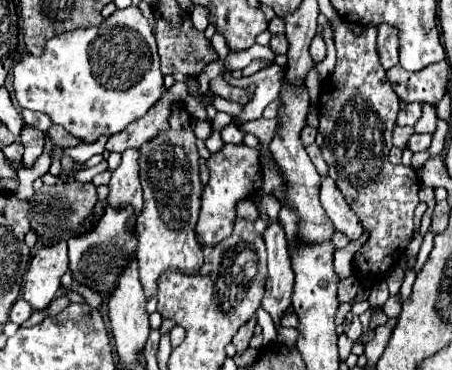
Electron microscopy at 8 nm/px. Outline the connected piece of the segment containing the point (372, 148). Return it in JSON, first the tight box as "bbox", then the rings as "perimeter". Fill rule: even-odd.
{"bbox":[319,21,419,285],"perimeter":[[[331,21],[331,27],[337,63],[331,77],[323,81],[319,97],[319,133],[325,137],[321,153],[329,165],[329,177],[333,177],[345,201],[361,219],[363,231],[369,233],[365,245],[353,257],[355,277],[363,285],[375,285],[399,261],[413,237],[419,177],[411,167],[391,165],[387,159],[393,147],[391,133],[399,113],[399,97],[393,93],[377,57],[377,27],[369,25],[359,37],[343,23],[335,25]]]}

